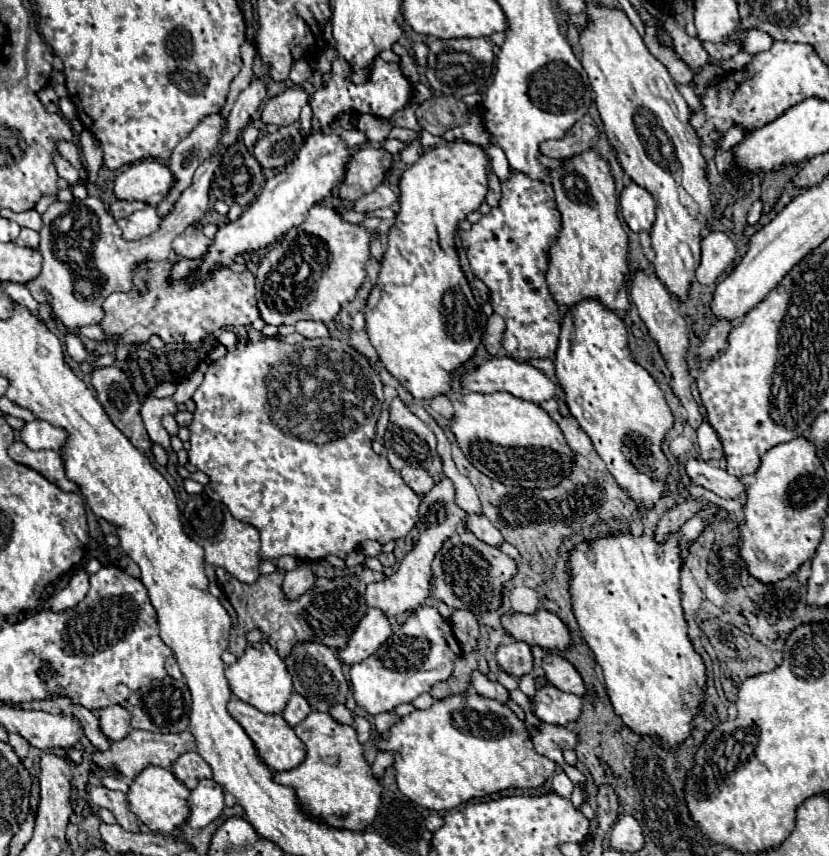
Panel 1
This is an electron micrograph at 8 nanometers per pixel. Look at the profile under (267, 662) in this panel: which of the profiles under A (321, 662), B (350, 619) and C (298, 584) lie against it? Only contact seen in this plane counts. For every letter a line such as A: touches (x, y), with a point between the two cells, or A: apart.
A: touches (289, 674)
B: touches (274, 649)
C: apart

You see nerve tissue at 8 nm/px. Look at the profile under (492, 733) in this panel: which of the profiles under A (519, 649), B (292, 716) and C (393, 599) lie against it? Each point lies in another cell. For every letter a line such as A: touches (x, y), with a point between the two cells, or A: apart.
A: apart
B: apart
C: apart

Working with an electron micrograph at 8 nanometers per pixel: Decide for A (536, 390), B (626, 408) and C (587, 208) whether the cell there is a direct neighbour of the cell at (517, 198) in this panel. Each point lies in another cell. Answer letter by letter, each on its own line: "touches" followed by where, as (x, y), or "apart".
A: touches (516, 360)
B: touches (558, 335)
C: touches (550, 246)

